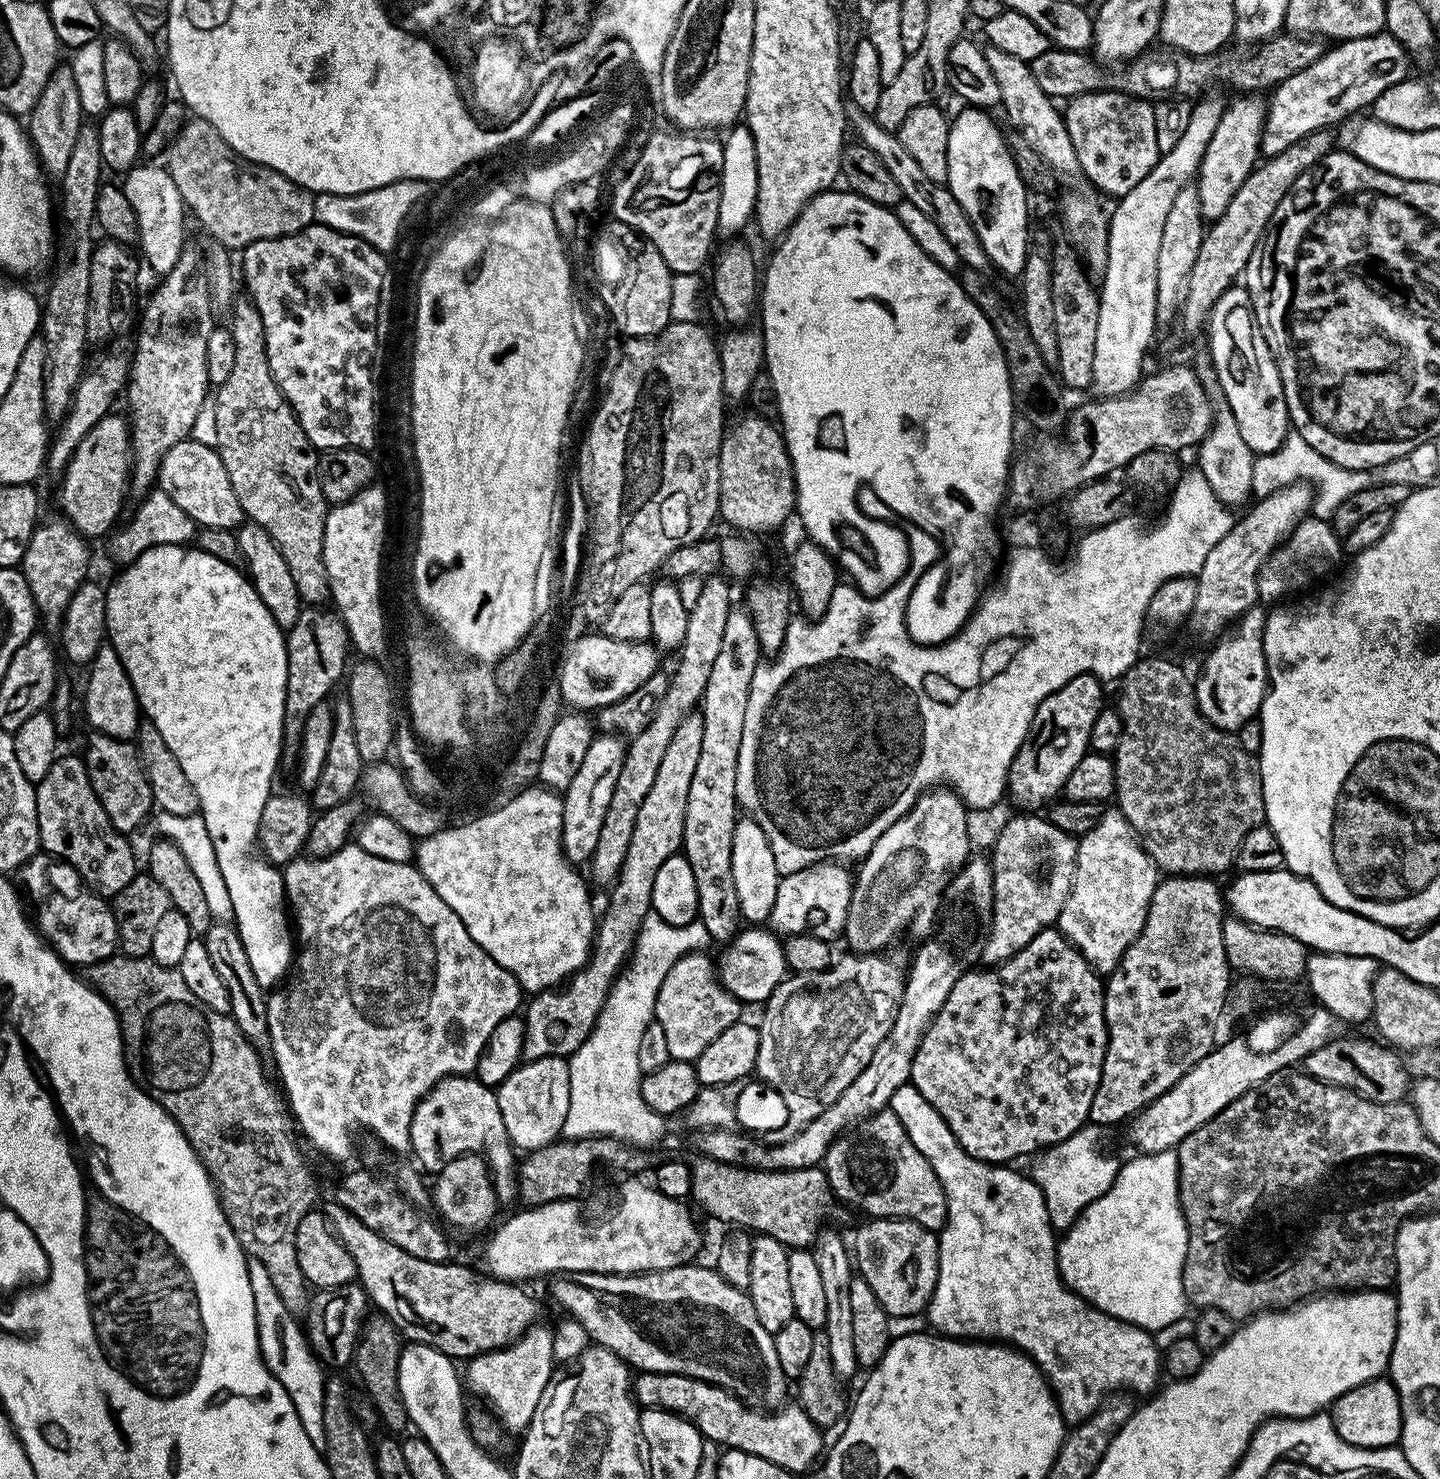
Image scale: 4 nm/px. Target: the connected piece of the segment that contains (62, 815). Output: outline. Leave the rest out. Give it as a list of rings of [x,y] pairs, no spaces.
[[[57,755],[46,778],[35,781],[36,809],[38,810],[38,834],[40,847],[57,861],[78,870],[81,880],[97,896],[113,898],[124,886],[130,885],[138,873],[136,856],[127,835],[118,830],[106,818],[94,786],[90,786],[88,771],[79,755]]]

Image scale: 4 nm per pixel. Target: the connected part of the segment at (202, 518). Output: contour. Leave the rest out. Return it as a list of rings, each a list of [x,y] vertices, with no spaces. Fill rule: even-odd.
[[[189,438],[166,450],[160,467],[158,488],[167,497],[174,498],[179,508],[186,510],[186,514],[190,514],[192,521],[200,528],[235,530],[245,523],[246,517],[238,502],[238,494],[234,494],[234,486],[230,486],[230,474],[226,474],[222,458],[215,448],[202,442]]]

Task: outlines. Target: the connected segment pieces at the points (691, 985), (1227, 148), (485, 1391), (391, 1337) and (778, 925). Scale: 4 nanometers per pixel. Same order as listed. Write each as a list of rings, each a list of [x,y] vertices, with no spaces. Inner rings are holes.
[[[691,951],[674,963],[662,982],[662,990],[658,990],[655,1023],[660,1024],[666,1034],[666,1046],[673,1060],[695,1062],[702,1050],[706,1050],[706,1046],[726,1030],[726,1026],[741,1019],[740,1001],[735,1000],[720,983],[713,957],[711,960],[701,952]]]
[[[1240,94],[1235,98],[1237,100],[1233,104],[1225,107],[1218,130],[1214,130],[1214,138],[1210,138],[1210,146],[1206,146],[1206,154],[1200,159],[1200,170],[1194,180],[1200,210],[1208,222],[1217,220],[1226,206],[1230,206],[1230,198],[1234,198],[1238,186],[1246,182],[1262,156],[1260,137],[1264,134],[1265,97],[1260,94]]]
[[[533,1326],[522,1333],[513,1344],[496,1348],[492,1352],[482,1352],[467,1361],[466,1384],[477,1388],[488,1399],[487,1407],[493,1417],[505,1429],[517,1434],[523,1433],[534,1414],[541,1408],[542,1401],[554,1379],[554,1359],[552,1356],[553,1329]]]
[[[383,1314],[369,1315],[365,1319],[360,1329],[360,1341],[356,1344],[356,1355],[354,1357],[354,1369],[360,1375],[360,1380],[364,1383],[364,1388],[368,1391],[368,1396],[372,1399],[372,1404],[376,1407],[376,1412],[380,1415],[380,1420],[389,1428],[389,1433],[400,1434],[405,1427],[409,1427],[410,1421],[408,1411],[402,1402],[402,1394],[398,1386],[398,1362],[402,1350],[406,1347],[405,1341],[400,1335],[400,1331]]]
[[[839,863],[812,864],[794,874],[781,877],[776,900],[768,919],[771,929],[783,937],[810,935],[829,942],[844,930],[852,897],[853,873]]]

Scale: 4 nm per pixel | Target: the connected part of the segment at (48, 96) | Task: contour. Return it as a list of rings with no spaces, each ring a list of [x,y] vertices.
[[[58,66],[50,74],[38,102],[26,117],[26,131],[32,142],[40,167],[49,177],[63,177],[66,166],[70,166],[70,154],[74,151],[74,142],[78,142],[80,129],[85,127],[86,117],[82,110],[82,101],[78,98],[78,85],[74,83],[71,67]]]

